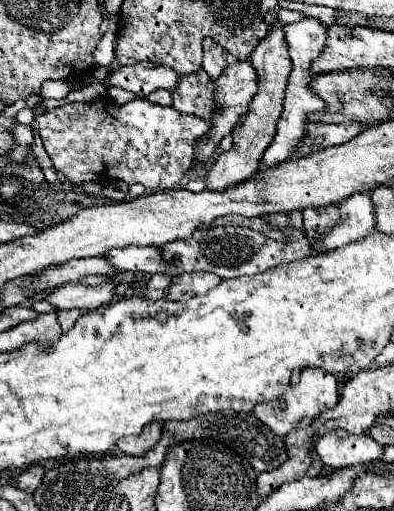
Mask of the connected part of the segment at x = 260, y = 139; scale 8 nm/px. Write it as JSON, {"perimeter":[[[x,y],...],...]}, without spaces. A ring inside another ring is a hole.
{"perimeter":[[[275,22],[271,26],[271,32],[267,34],[265,40],[261,40],[259,48],[255,48],[255,52],[249,56],[255,72],[257,72],[257,94],[249,104],[247,114],[243,114],[237,122],[237,126],[233,128],[231,136],[233,136],[233,146],[231,150],[223,152],[215,166],[209,170],[205,184],[211,190],[223,190],[229,188],[235,182],[243,182],[249,180],[257,170],[259,170],[259,160],[263,158],[263,152],[267,150],[267,146],[271,144],[275,132],[277,132],[277,122],[279,116],[283,112],[283,96],[285,96],[285,86],[291,74],[291,58],[287,52],[287,42],[283,40],[283,24]]]}

